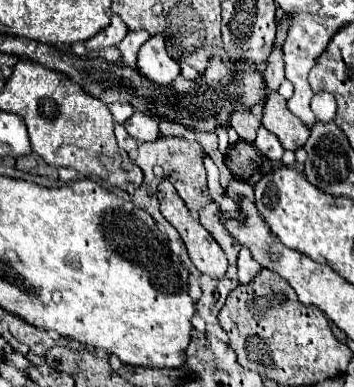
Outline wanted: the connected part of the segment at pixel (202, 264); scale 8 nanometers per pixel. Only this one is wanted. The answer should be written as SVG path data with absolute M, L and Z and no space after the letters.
M161 180L161 182L159 182L159 190L157 190L157 198L159 198L159 210L161 210L161 214L163 214L163 216L173 224L173 228L179 232L181 240L183 240L185 246L187 246L189 258L191 258L191 262L197 266L197 270L201 270L203 274L209 274L209 276L213 276L213 278L225 276L225 272L227 272L227 258L225 258L221 246L219 246L219 244L215 242L215 238L199 224L199 220L189 214L185 202L177 196L177 190L173 188L173 184L169 184L167 180Z

